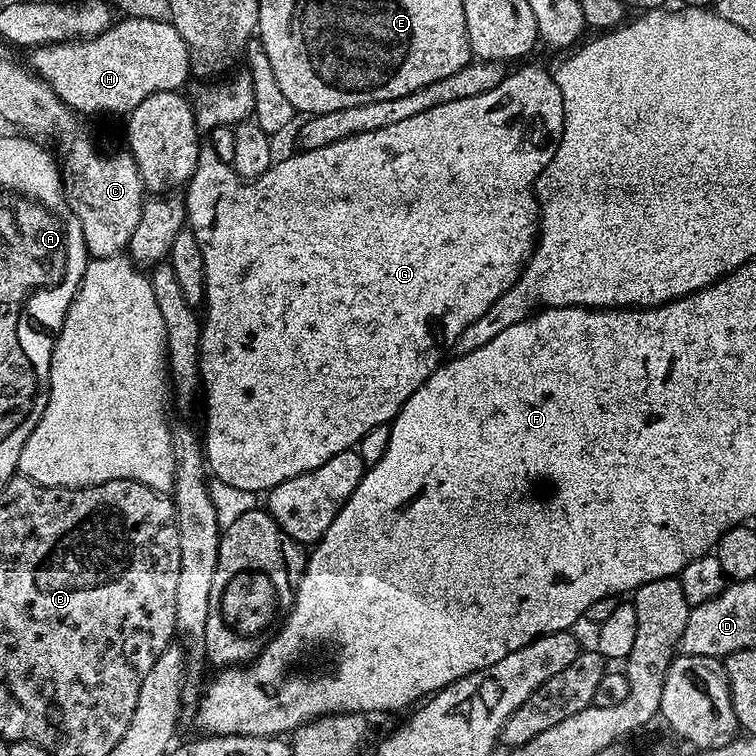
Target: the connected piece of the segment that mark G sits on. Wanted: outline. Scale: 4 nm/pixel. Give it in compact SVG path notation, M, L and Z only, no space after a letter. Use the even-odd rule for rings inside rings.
M528 64L525 68L518 69L517 72L509 71L503 82L494 86L494 90L486 90L474 98L458 98L454 102L446 102L442 106L422 110L422 114L414 114L414 118L405 118L403 122L394 122L394 126L382 126L382 130L354 134L350 138L342 138L330 146L322 146L318 150L301 151L300 156L288 156L285 160L277 159L272 168L266 170L266 174L262 174L262 178L251 182L242 182L231 164L222 162L211 146L201 147L200 161L186 185L186 193L188 192L186 205L187 227L194 234L194 238L198 238L198 246L202 246L204 273L206 274L206 286L204 287L206 307L203 309L205 312L202 312L200 330L200 382L202 385L202 404L204 400L205 406L208 407L204 412L202 447L211 475L213 477L216 475L222 483L229 484L230 487L237 488L240 492L261 492L264 494L290 478L298 478L298 474L318 470L318 466L330 462L330 458L334 458L338 454L353 451L359 445L361 438L370 434L370 430L374 430L374 426L391 424L396 419L396 415L404 409L404 404L410 398L410 394L414 394L414 390L418 390L418 386L422 386L422 382L426 382L426 378L430 378L430 374L434 374L434 370L444 363L446 357L453 351L462 330L466 330L466 326L470 326L470 322L478 322L478 318L482 318L482 314L486 314L486 310L490 310L490 306L494 306L494 302L498 302L498 298L502 298L502 294L506 294L506 290L510 290L510 286L514 286L514 282L520 276L520 271L524 269L528 259L531 258L540 235L540 209L542 207L541 201L538 199L537 189L535 192L532 187L535 186L536 179L538 179L538 184L542 173L554 158L563 133L562 90L558 90L555 75L551 71L547 72L546 69L539 68L536 64Z

